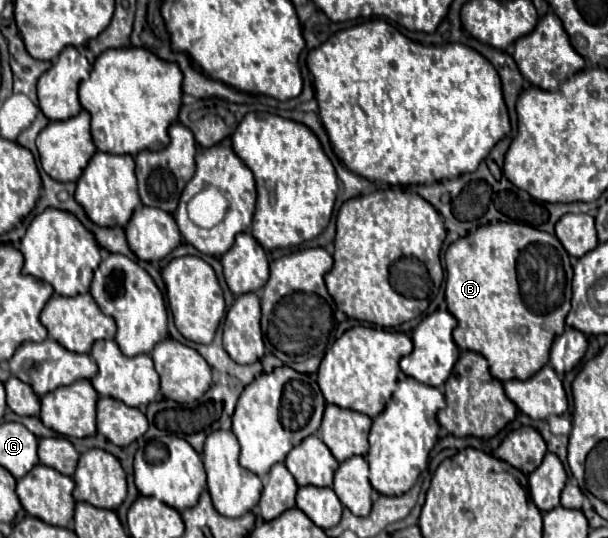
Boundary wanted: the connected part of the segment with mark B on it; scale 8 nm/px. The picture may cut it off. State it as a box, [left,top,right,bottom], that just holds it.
[445,223,571,381]

